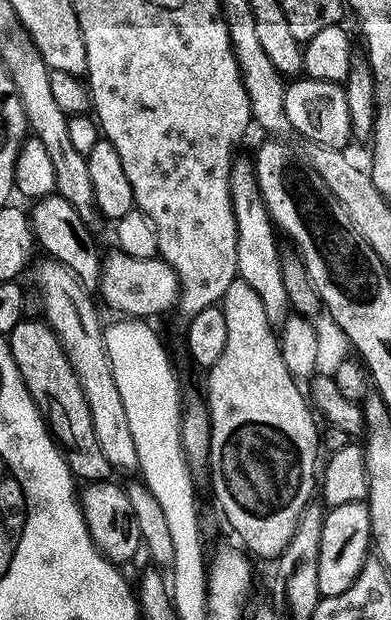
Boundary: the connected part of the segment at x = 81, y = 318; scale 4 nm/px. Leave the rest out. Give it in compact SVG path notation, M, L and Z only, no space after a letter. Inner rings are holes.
M46 258L46 263L42 265L41 267L41 280L38 281L37 286L35 286L35 291L37 295L40 296L40 306L43 308L43 319L44 322L48 323L49 327L53 332L57 334L57 339L61 344L65 347L65 355L67 358L71 361L71 365L73 366L73 372L77 374L79 377L79 385L83 389L83 397L87 397L87 409L91 409L91 425L95 425L95 437L96 440L99 441L99 447L103 450L103 455L105 459L107 459L109 465L114 469L123 469L125 471L131 471L133 472L138 468L138 454L135 453L135 443L131 439L131 429L130 425L127 423L127 413L124 412L124 406L123 401L120 400L120 394L119 389L116 388L114 375L111 373L111 367L110 367L110 361L106 356L106 347L105 347L105 341L104 341L104 330L103 330L103 322L101 323L101 319L99 316L97 316L97 307L98 304L94 301L95 304L93 304L93 301L90 297L90 292L86 290L86 287L82 285L79 279L76 278L66 268L63 264L58 263L53 258Z

